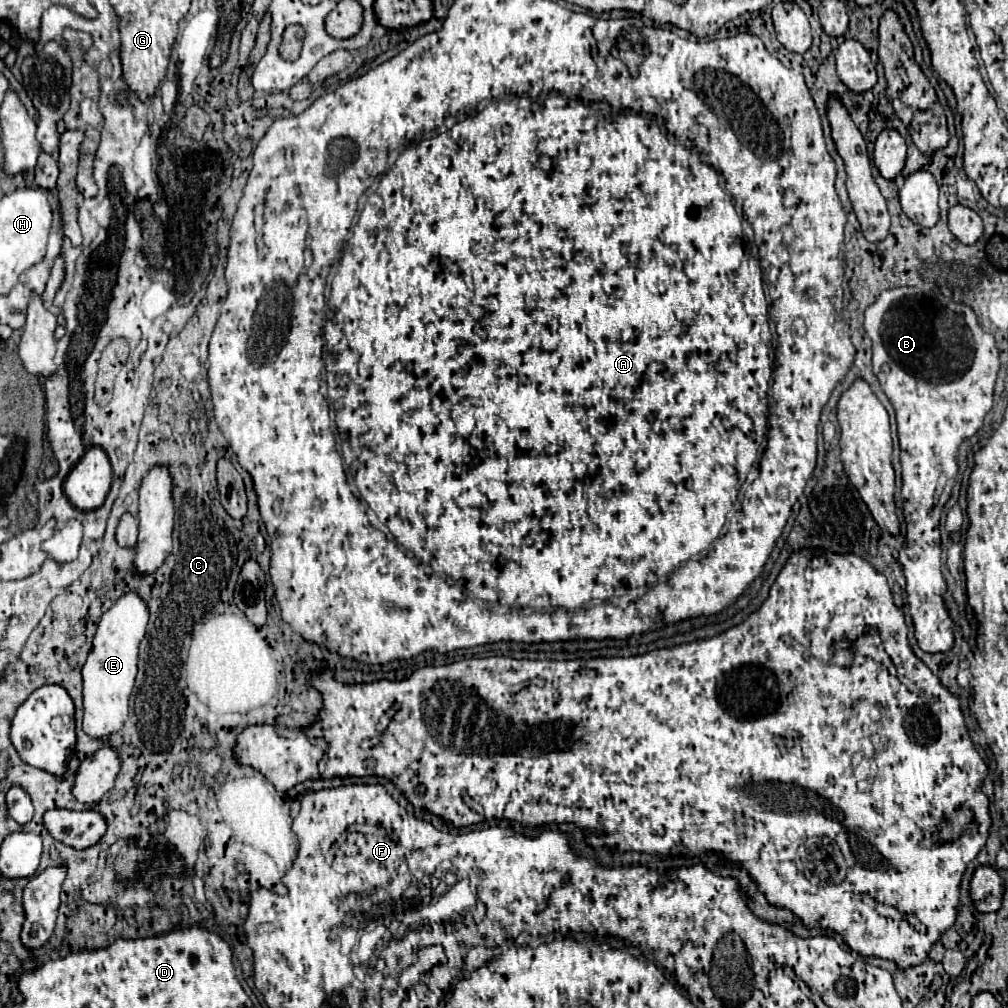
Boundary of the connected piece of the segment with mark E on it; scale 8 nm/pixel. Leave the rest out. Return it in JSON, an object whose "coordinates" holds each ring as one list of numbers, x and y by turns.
{"coordinates":[[138,593,122,595,104,615,92,641,92,651,82,667,84,679,84,731,90,737,106,737,122,729,128,719,128,701,132,695,138,663,138,647,146,635,150,611]]}

